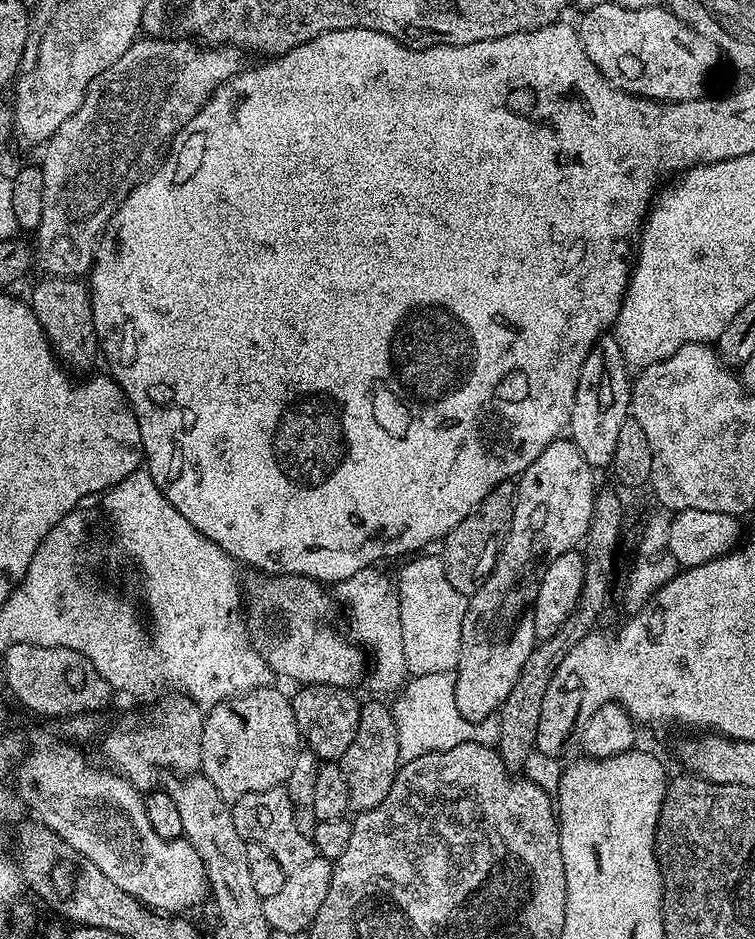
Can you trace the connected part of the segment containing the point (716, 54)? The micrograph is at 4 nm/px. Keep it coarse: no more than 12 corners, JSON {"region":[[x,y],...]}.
{"region":[[596,4],[580,41],[611,84],[699,100],[720,48],[667,7]]}

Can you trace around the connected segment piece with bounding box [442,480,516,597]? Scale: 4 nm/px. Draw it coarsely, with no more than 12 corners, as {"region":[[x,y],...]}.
{"region":[[516,484],[490,490],[444,537],[446,578],[464,596],[494,570]]}

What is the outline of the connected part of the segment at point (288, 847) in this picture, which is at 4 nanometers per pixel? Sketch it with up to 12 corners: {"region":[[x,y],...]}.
{"region":[[287,787],[231,801],[234,830],[285,874],[318,855]]}

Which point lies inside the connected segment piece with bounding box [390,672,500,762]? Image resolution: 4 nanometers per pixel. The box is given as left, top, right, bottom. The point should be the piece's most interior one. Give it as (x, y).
(426, 718)

